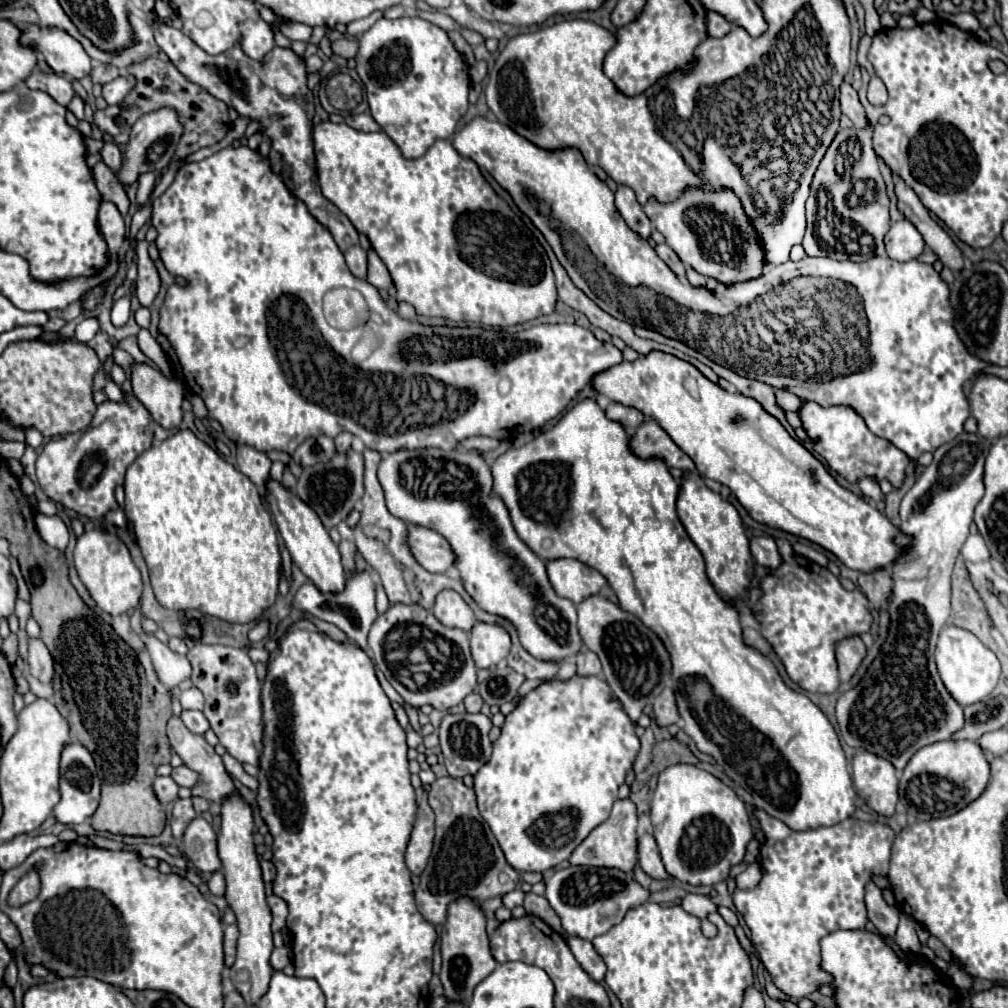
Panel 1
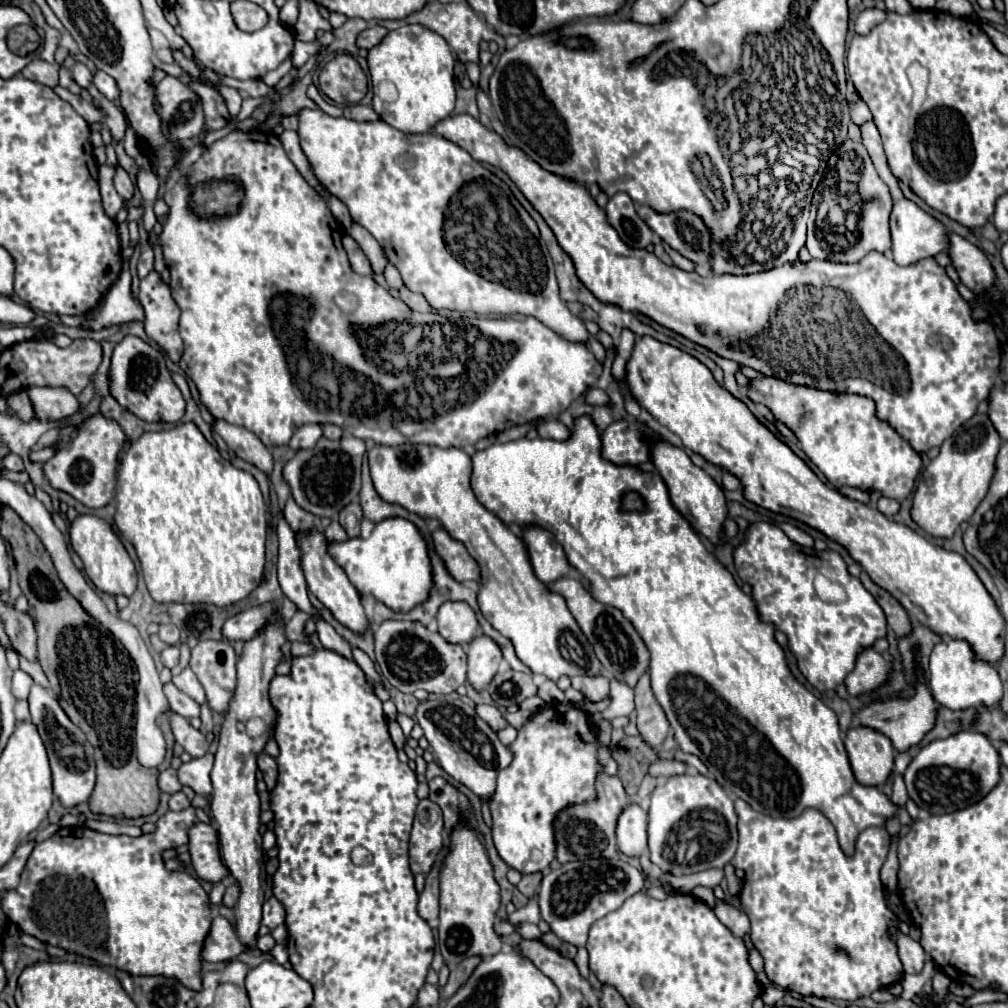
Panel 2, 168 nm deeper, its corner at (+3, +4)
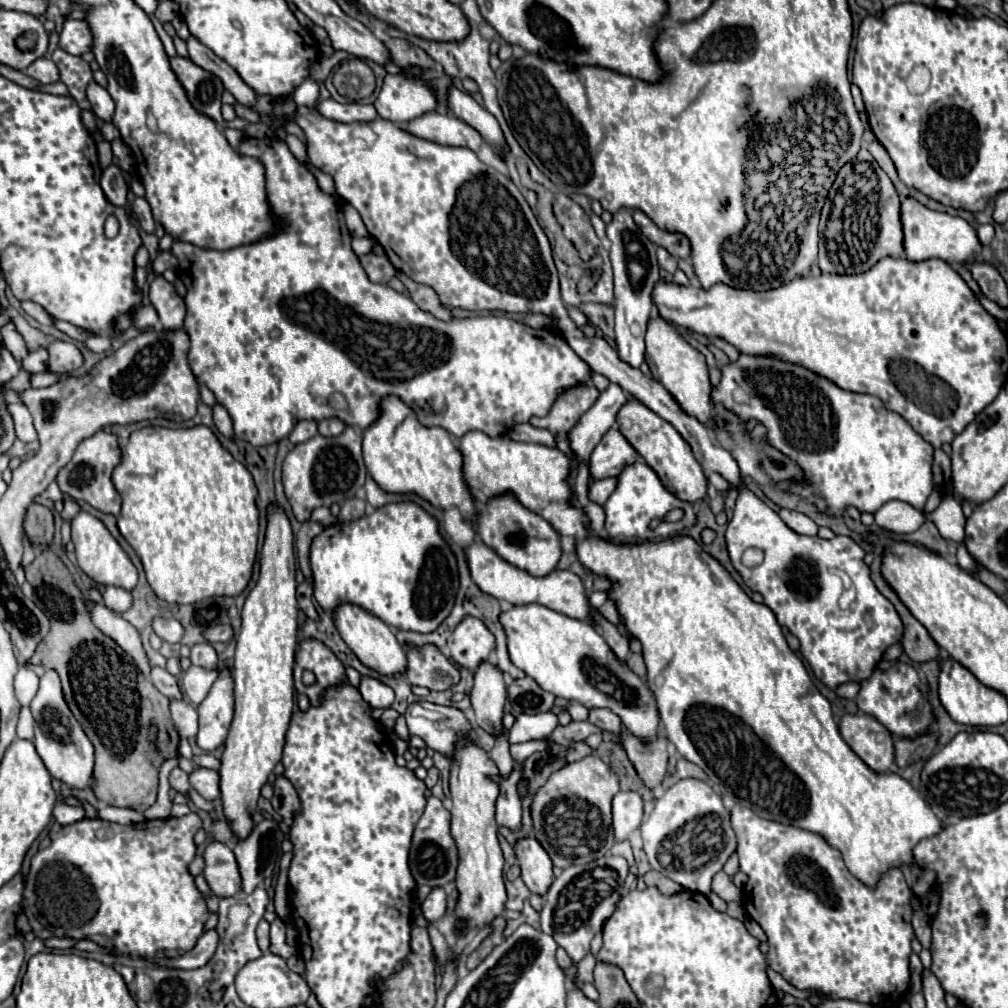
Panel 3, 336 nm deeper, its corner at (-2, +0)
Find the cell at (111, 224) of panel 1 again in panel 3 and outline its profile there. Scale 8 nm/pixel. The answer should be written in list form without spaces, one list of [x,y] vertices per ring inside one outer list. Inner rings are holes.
[[[109,166],[103,170],[101,174],[101,188],[107,196],[107,200],[115,206],[127,206],[127,182],[125,182],[125,176],[121,172],[119,166]]]

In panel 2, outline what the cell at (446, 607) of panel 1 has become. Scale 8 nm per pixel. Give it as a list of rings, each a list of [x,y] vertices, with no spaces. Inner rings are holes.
[[[444,602],[436,614],[436,624],[438,632],[448,642],[468,644],[474,636],[480,634],[474,610],[466,602]]]

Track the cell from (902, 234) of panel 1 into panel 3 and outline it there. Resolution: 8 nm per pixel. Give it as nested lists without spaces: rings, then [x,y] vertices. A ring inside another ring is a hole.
[[[903,198],[901,200],[901,218],[903,218],[903,230],[905,230],[905,252],[907,252],[909,260],[921,262],[921,260],[929,260],[929,258],[941,258],[947,264],[985,262],[983,260],[985,246],[979,242],[977,230],[961,216],[935,212],[935,210],[929,210],[927,206],[919,204],[913,198]]]

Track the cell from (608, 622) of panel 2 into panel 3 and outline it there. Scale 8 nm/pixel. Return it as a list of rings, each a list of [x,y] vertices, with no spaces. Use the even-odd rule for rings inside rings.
[[[475,542],[467,550],[467,558],[469,558],[469,568],[471,568],[471,578],[483,592],[499,600],[507,600],[511,604],[541,604],[565,616],[593,624],[589,618],[591,606],[587,602],[583,582],[577,574],[569,570],[553,570],[549,576],[531,576],[529,572],[521,568],[513,568],[513,564],[509,564],[507,560],[501,560],[501,556],[497,556],[489,546],[481,542]]]

